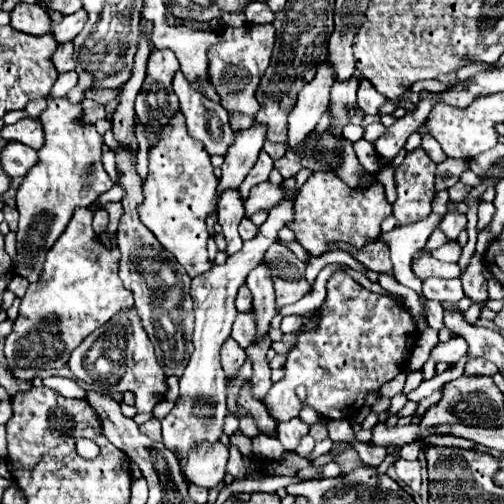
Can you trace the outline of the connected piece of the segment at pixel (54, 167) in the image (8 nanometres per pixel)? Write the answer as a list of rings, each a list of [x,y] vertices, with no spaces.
[[[62,97],[48,99],[48,109],[40,115],[46,143],[44,149],[38,149],[40,163],[28,171],[16,195],[20,229],[16,239],[14,273],[24,277],[28,283],[36,283],[40,279],[44,257],[60,233],[64,233],[74,209],[78,205],[92,205],[114,185],[102,167],[102,135],[94,125],[82,125],[78,121],[80,113],[80,105],[72,105]]]

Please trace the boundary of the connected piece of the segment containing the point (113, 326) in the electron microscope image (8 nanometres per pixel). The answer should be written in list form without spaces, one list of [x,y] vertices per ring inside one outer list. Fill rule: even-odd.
[[[134,307],[122,311],[110,323],[88,335],[82,345],[72,353],[68,367],[76,379],[96,389],[104,389],[108,393],[134,393],[136,409],[140,413],[152,411],[160,401],[166,399],[166,375],[158,365],[154,347],[146,331],[142,329]]]

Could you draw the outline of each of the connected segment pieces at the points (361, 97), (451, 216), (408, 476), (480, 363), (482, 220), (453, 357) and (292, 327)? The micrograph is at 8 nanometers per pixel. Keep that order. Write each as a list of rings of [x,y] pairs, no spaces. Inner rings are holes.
[[[362,81],[358,87],[358,101],[356,107],[368,115],[376,115],[378,107],[386,101],[384,95],[380,95],[370,81]]]
[[[448,211],[444,221],[440,223],[440,229],[442,229],[442,233],[446,235],[448,241],[456,241],[460,231],[466,229],[466,215],[460,215],[456,211]]]
[[[400,459],[400,461],[394,463],[394,467],[396,467],[396,475],[406,485],[410,485],[414,491],[420,489],[420,463],[418,461],[404,461],[404,459]]]
[[[472,359],[464,365],[464,375],[470,375],[470,377],[476,377],[476,375],[496,375],[498,373],[498,367],[486,359]]]
[[[480,203],[480,207],[478,207],[478,233],[492,221],[492,217],[494,217],[494,205]]]
[[[454,337],[446,343],[438,343],[432,351],[432,359],[444,361],[444,363],[456,363],[462,355],[466,355],[468,343],[462,337]]]
[[[290,315],[282,319],[280,329],[284,334],[292,333],[300,329],[302,326],[303,316]]]

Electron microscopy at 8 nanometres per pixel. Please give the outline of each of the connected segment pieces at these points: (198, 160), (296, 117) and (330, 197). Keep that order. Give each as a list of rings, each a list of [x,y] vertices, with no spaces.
[[[178,113],[170,121],[170,125],[162,129],[160,143],[154,149],[150,149],[148,161],[150,161],[150,173],[148,173],[148,179],[144,181],[144,203],[140,205],[140,221],[144,221],[144,225],[156,235],[156,239],[162,243],[162,247],[168,249],[176,257],[176,261],[184,267],[184,271],[190,277],[198,277],[212,269],[212,261],[206,251],[206,241],[210,237],[208,229],[206,229],[206,217],[216,205],[218,179],[212,173],[214,167],[210,163],[210,155],[206,153],[204,145],[200,145],[200,141],[196,141],[188,135],[184,117]]]
[[[328,59],[316,69],[314,79],[298,93],[296,105],[288,115],[288,147],[296,149],[298,143],[302,143],[308,133],[316,127],[322,113],[330,105],[330,87],[336,81],[332,77],[332,65],[328,65]]]
[[[318,171],[308,177],[296,195],[294,219],[286,225],[294,231],[296,241],[312,255],[320,257],[330,251],[330,243],[348,243],[356,249],[362,249],[366,243],[376,241],[380,235],[380,223],[392,213],[390,203],[386,201],[384,187],[380,183],[371,185],[367,190],[352,191],[340,177],[330,171]]]

